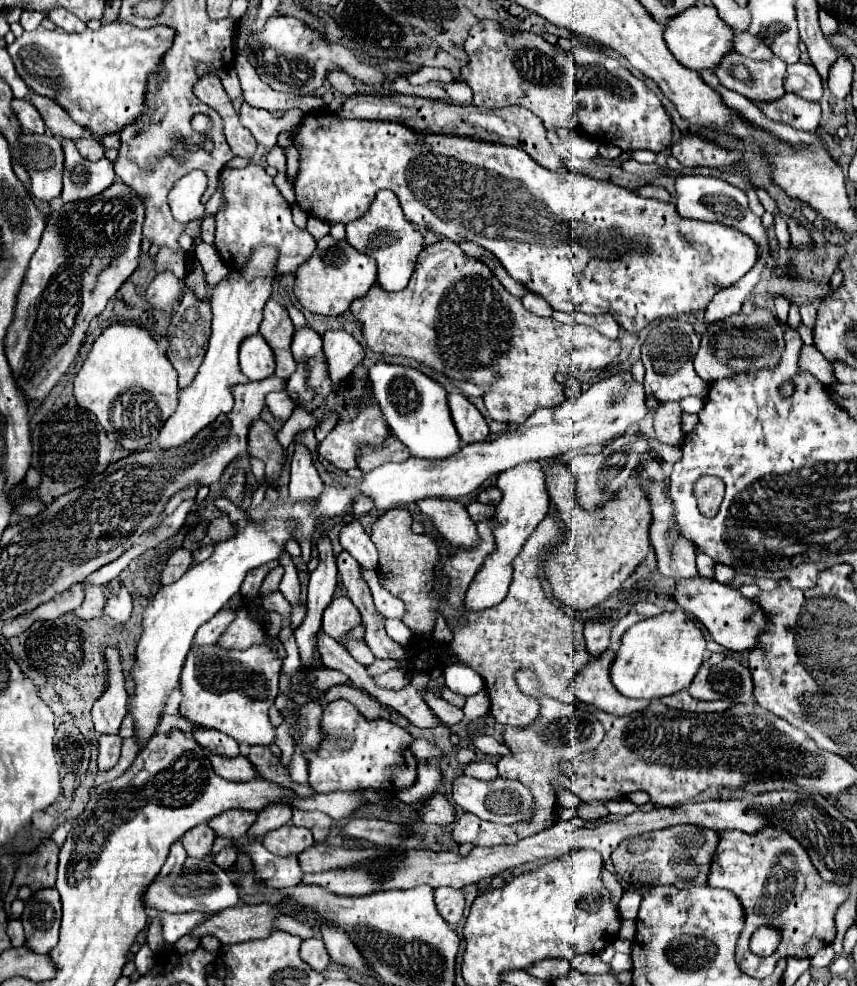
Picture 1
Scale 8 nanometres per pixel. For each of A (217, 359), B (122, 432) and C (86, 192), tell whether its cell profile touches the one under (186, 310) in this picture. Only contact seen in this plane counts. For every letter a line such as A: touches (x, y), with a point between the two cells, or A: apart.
A: touches (207, 344)
B: touches (174, 369)
C: apart

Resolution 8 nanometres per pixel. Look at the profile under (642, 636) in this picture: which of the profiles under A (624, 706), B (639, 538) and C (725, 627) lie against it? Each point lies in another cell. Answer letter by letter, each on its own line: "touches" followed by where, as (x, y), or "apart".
A: touches (613, 684)
B: apart
C: touches (687, 614)

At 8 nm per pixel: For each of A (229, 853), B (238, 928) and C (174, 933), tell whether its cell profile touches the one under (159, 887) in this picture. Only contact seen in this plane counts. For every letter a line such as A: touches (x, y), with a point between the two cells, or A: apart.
A: touches (218, 865)
B: touches (224, 909)
C: touches (180, 912)

